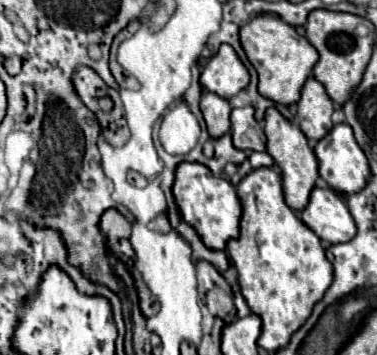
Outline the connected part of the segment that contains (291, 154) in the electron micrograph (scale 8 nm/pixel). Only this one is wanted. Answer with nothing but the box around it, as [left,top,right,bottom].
[265,108,319,210]

